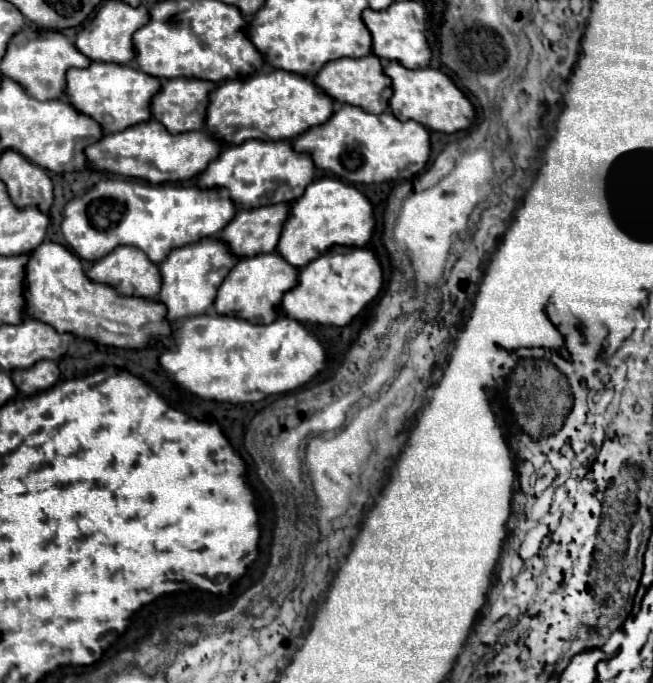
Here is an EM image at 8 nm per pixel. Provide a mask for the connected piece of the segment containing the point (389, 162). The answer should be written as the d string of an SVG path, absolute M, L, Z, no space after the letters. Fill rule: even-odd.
M343 104L321 126L309 128L293 140L295 152L309 154L319 170L333 172L351 184L381 184L389 180L409 180L419 174L431 154L429 130L415 122L397 120L391 112L367 114L361 108Z

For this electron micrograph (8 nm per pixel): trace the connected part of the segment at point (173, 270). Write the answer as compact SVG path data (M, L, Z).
M205 238L197 244L173 248L169 256L159 264L159 274L161 274L161 292L157 300L165 304L167 308L167 320L171 324L179 322L181 318L189 316L201 316L209 312L213 306L215 294L227 276L227 272L235 266L237 258L229 254L225 244L221 244L219 238Z

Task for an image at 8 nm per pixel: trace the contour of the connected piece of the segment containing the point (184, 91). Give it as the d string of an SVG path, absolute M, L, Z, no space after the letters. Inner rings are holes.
M173 78L165 80L161 84L161 90L153 96L151 100L151 116L161 122L167 132L179 134L179 132L191 132L191 130L201 130L203 120L205 120L205 110L209 104L209 92L213 90L215 84L205 82L205 80L189 80L189 78Z

